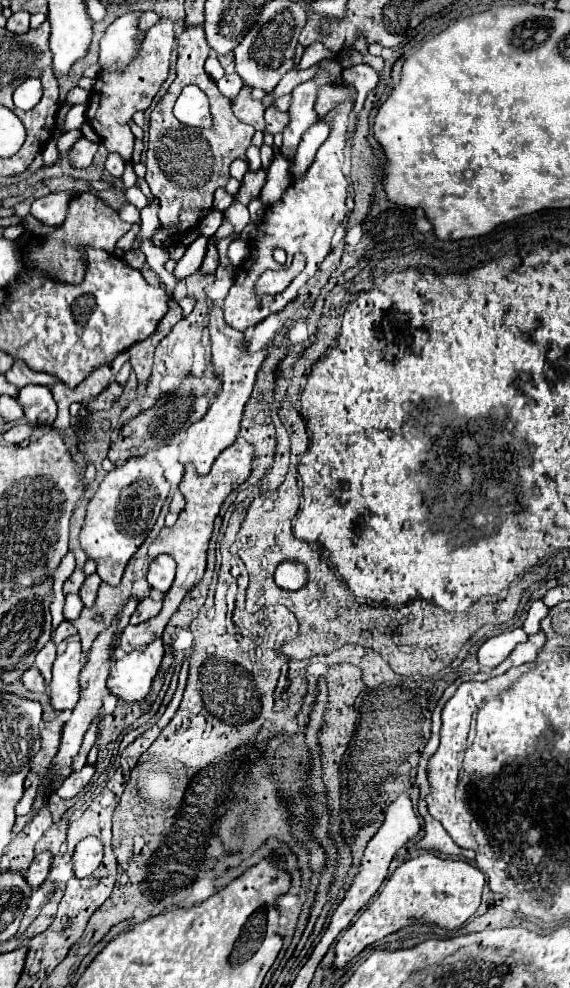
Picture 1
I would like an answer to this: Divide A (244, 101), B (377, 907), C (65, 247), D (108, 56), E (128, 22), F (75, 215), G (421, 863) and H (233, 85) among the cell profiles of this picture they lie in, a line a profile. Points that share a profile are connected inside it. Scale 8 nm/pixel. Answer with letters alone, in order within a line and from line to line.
A
B G
C F
D E
H

